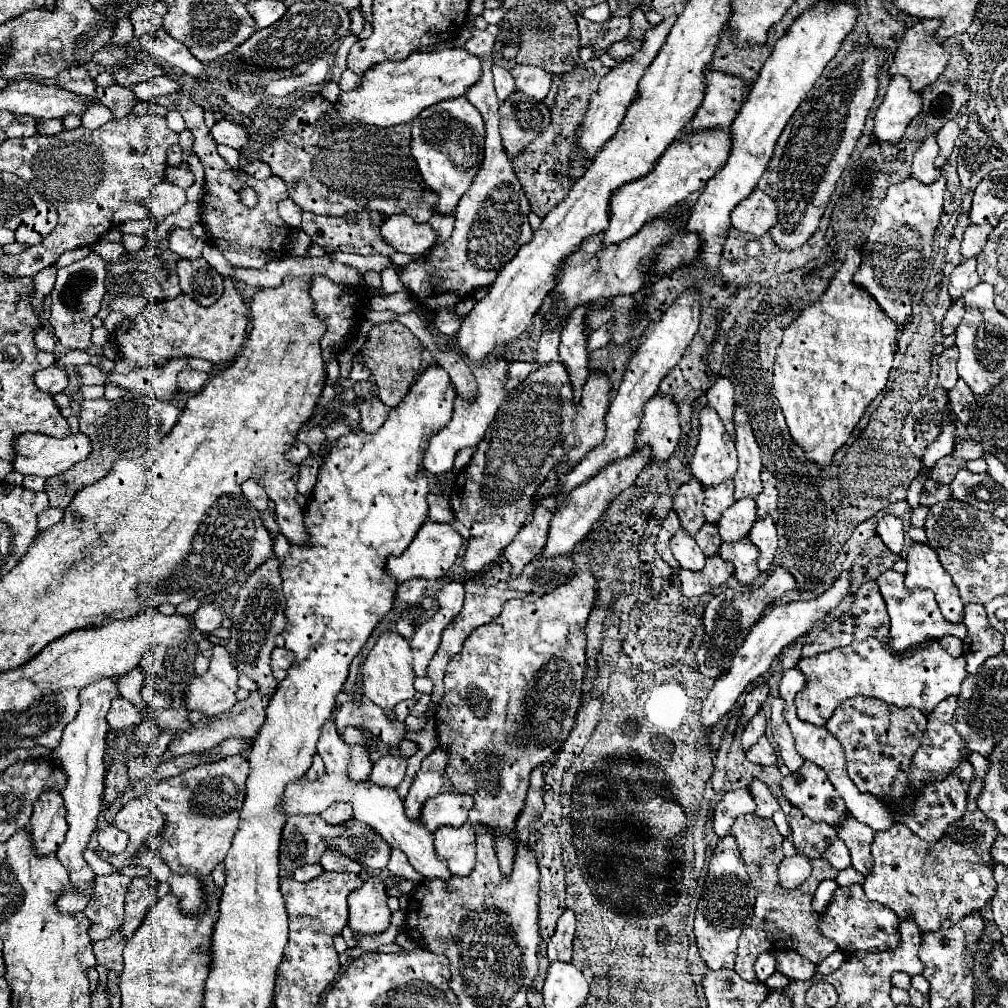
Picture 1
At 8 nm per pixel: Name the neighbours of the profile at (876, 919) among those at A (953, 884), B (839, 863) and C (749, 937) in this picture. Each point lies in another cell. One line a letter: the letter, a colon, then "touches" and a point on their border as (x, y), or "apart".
A: touches (880, 903)
B: apart
C: touches (825, 935)

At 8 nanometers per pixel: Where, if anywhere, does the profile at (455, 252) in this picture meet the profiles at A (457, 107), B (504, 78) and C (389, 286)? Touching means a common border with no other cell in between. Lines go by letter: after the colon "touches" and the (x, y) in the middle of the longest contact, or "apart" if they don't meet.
A: touches (469, 187)
B: touches (493, 84)
C: touches (402, 280)

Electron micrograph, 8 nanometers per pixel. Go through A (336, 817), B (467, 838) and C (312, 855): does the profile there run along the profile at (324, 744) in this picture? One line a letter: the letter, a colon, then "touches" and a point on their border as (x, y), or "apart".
A: touches (339, 802)
B: touches (438, 857)
C: touches (374, 831)

